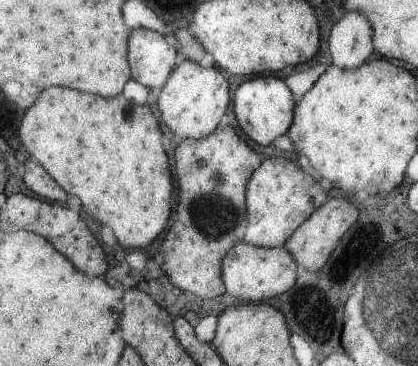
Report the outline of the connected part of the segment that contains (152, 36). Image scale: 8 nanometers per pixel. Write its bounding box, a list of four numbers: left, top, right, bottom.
[127,29,176,92]

